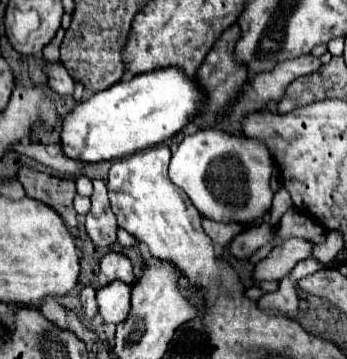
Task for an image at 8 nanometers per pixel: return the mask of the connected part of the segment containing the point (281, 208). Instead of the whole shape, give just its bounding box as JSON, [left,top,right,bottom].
[271,187,291,223]

